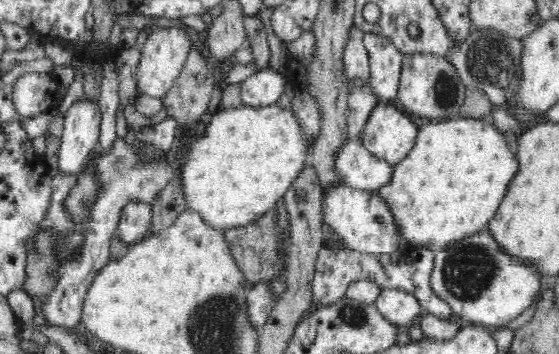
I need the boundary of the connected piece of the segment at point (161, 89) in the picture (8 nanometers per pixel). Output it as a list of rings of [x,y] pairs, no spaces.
[[[182,26],[157,28],[150,34],[142,48],[138,75],[136,75],[145,95],[160,100],[168,94],[173,83],[184,71],[186,62],[194,50],[190,39],[190,32]]]

